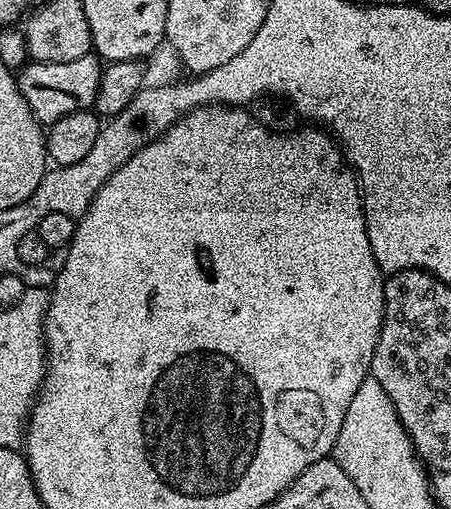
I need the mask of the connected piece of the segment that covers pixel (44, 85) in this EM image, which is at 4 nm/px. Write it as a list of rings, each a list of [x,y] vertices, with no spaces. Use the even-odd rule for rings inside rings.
[[[90,52],[79,56],[79,60],[66,62],[28,61],[16,71],[17,87],[27,102],[27,108],[42,124],[52,124],[71,112],[90,109],[97,101],[103,63],[96,54]]]

